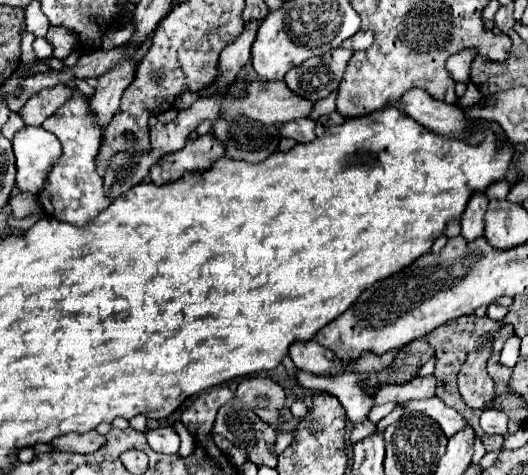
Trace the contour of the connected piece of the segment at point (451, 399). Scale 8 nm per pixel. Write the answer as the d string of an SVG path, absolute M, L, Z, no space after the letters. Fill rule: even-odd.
M468 314L468 316L460 316L460 318L452 320L452 322L446 322L444 326L438 326L438 328L432 332L432 336L430 336L430 334L426 336L426 340L428 340L428 342L432 340L432 346L436 348L436 366L434 366L436 396L438 396L446 406L458 410L458 412L464 416L466 424L470 424L470 426L474 428L474 432L480 436L480 440L484 442L484 446L486 446L488 452L502 446L502 436L488 436L488 434L478 426L480 410L472 410L472 408L468 408L468 406L462 402L462 398L460 398L460 394L458 394L458 386L456 386L456 376L458 376L458 372L460 372L460 366L466 362L466 356L468 356L472 350L478 350L480 346L484 346L484 342L488 342L490 338L492 338L492 342L494 342L492 356L500 356L502 342L506 340L506 338L502 336L502 330L504 330L506 326L508 326L508 324L506 324L504 320L490 320L490 318L486 318L486 316L484 316L484 318L478 318L476 314Z

